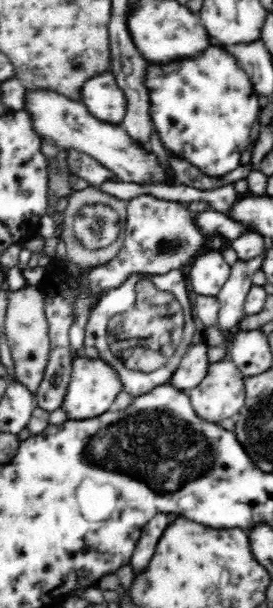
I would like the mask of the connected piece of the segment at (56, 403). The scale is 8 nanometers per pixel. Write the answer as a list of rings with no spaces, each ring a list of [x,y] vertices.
[[[140,195],[127,203],[127,223],[122,237],[124,244],[111,261],[101,266],[81,268],[73,263],[67,254],[64,258],[59,258],[58,256],[51,258],[50,265],[43,267],[45,274],[43,279],[41,279],[41,283],[36,287],[43,294],[52,350],[47,369],[45,370],[44,380],[36,391],[35,402],[39,408],[49,412],[56,411],[62,407],[65,399],[72,374],[72,361],[74,360],[71,358],[71,353],[66,352],[66,347],[69,346],[69,330],[74,322],[73,304],[78,300],[78,297],[81,294],[87,294],[87,296],[95,298],[95,301],[99,301],[103,295],[121,286],[123,282],[127,281],[135,273],[141,277],[153,277],[153,275],[167,275],[167,273],[175,269],[185,269],[188,263],[193,262],[193,259],[206,251],[206,244],[210,238],[210,235],[196,224],[196,219],[196,213],[187,210],[187,205],[183,202],[161,200],[153,197],[153,195]]]

